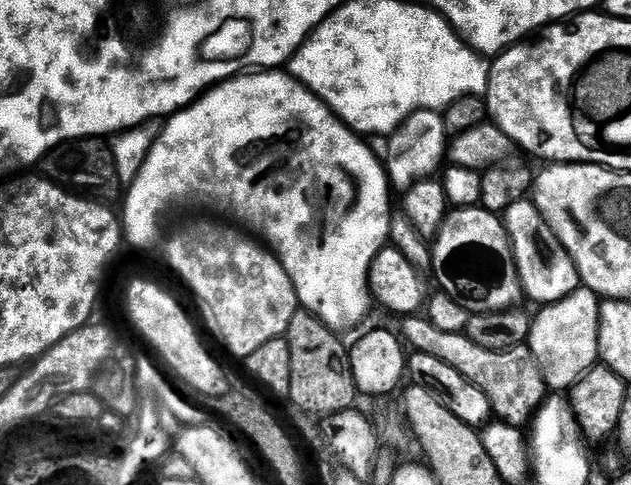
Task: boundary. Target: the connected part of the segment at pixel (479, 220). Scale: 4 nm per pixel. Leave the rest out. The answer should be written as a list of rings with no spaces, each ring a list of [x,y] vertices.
[[[456,207],[444,218],[444,228],[432,245],[432,273],[441,285],[442,293],[468,310],[469,314],[510,309],[522,297],[516,257],[503,220],[479,207]]]

